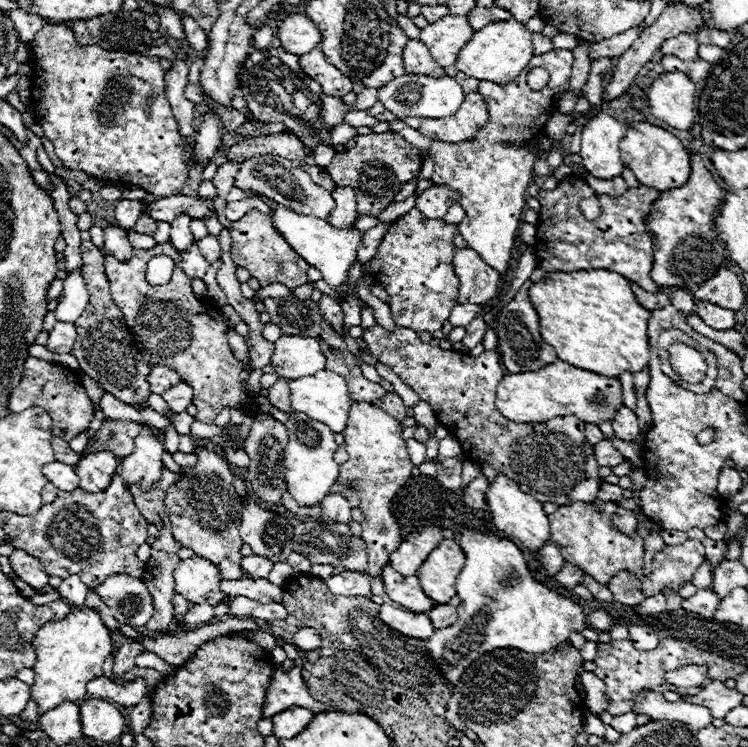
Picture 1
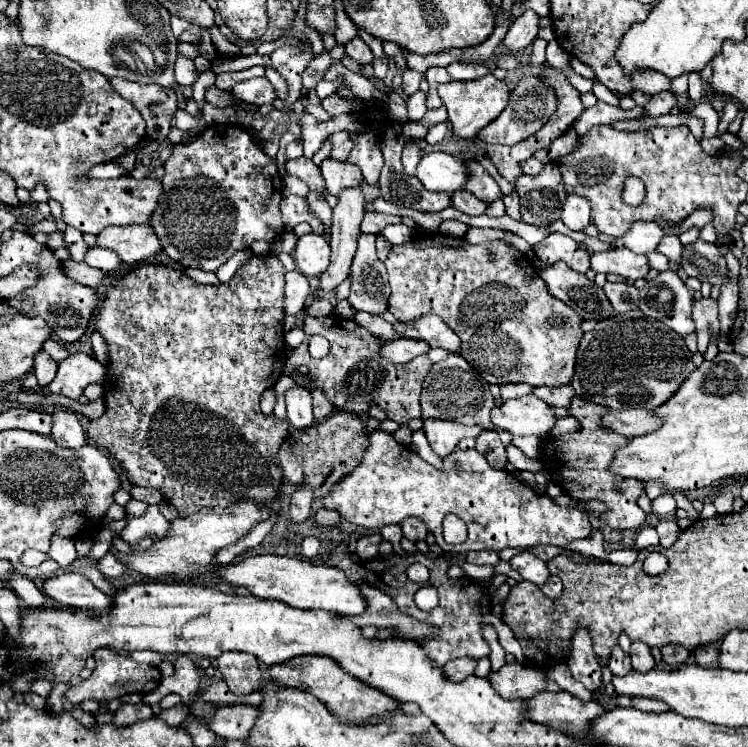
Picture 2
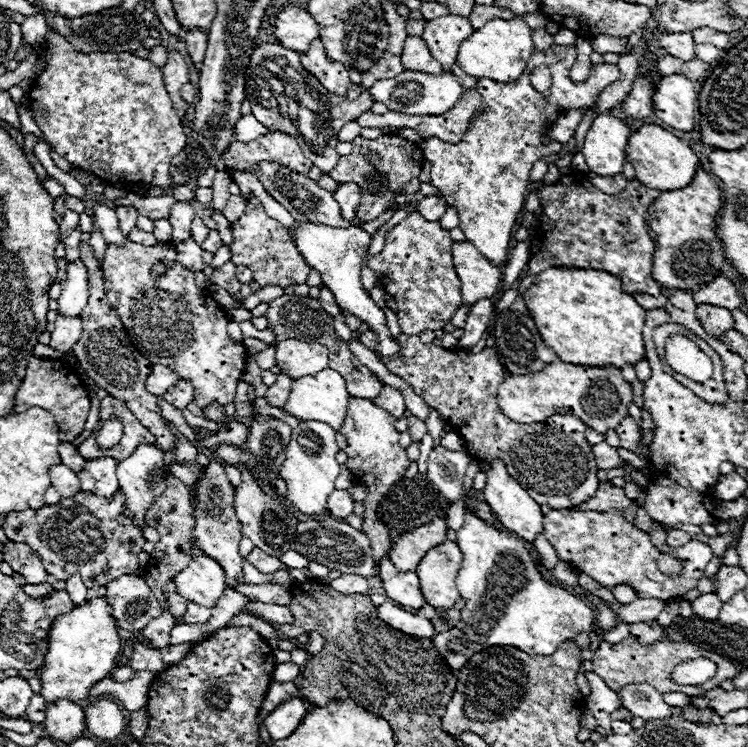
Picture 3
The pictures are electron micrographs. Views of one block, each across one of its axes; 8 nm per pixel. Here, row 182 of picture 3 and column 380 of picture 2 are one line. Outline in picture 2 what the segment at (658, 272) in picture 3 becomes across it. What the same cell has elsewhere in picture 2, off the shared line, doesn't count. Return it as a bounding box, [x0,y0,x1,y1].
[270,656,400,724]

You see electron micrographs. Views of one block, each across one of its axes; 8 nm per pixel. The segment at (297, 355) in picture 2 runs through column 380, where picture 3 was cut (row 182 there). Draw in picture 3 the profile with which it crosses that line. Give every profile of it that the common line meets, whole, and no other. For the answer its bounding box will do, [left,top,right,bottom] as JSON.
[330,134,424,224]

